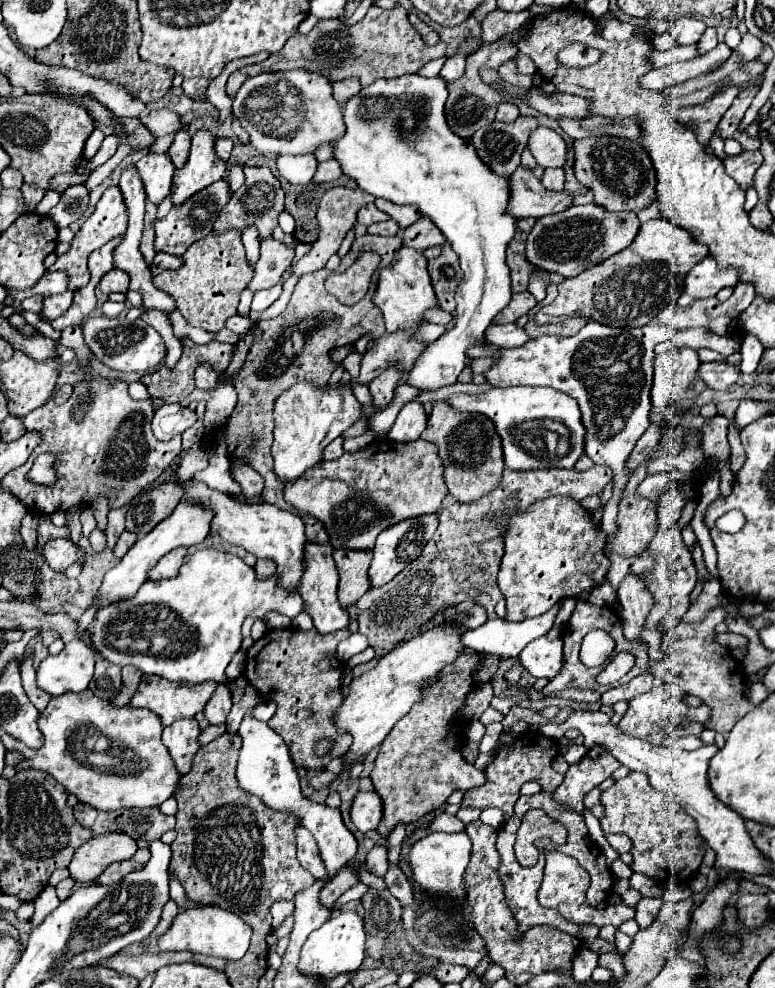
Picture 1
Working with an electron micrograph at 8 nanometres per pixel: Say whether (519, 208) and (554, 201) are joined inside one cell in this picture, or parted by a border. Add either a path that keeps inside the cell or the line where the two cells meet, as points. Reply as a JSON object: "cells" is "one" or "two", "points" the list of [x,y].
{"cells":"one","points":[[536,199]]}

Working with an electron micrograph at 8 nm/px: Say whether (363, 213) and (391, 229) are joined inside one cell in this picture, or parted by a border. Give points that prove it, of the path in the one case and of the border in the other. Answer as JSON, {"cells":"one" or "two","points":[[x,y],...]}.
{"cells":"two","points":[[368,227],[370,226],[370,224],[383,222],[389,220],[390,218]]}

